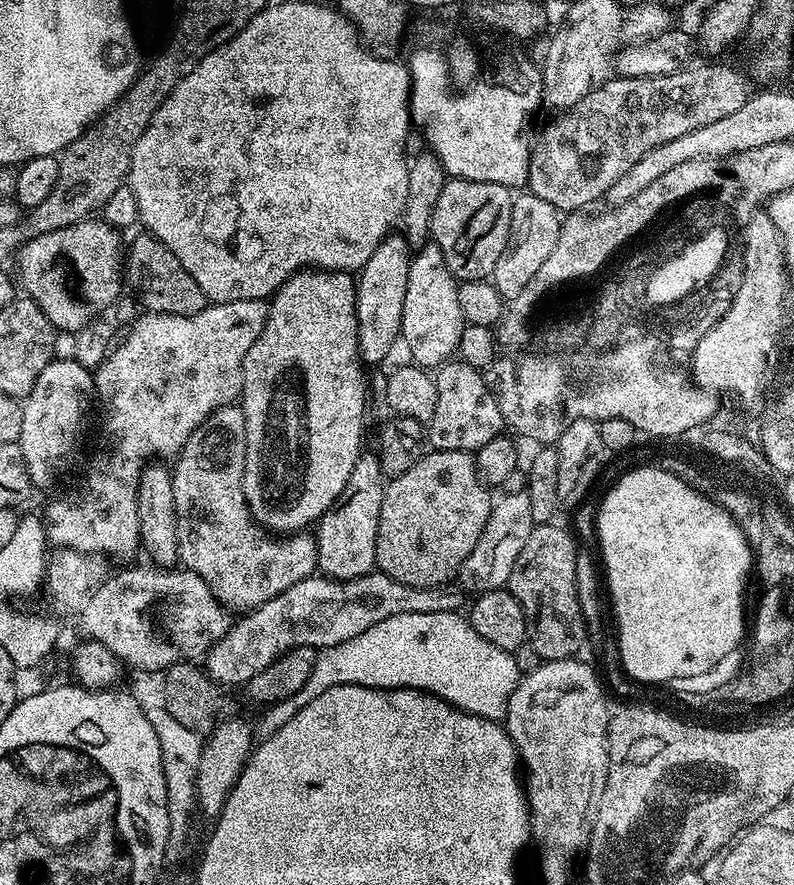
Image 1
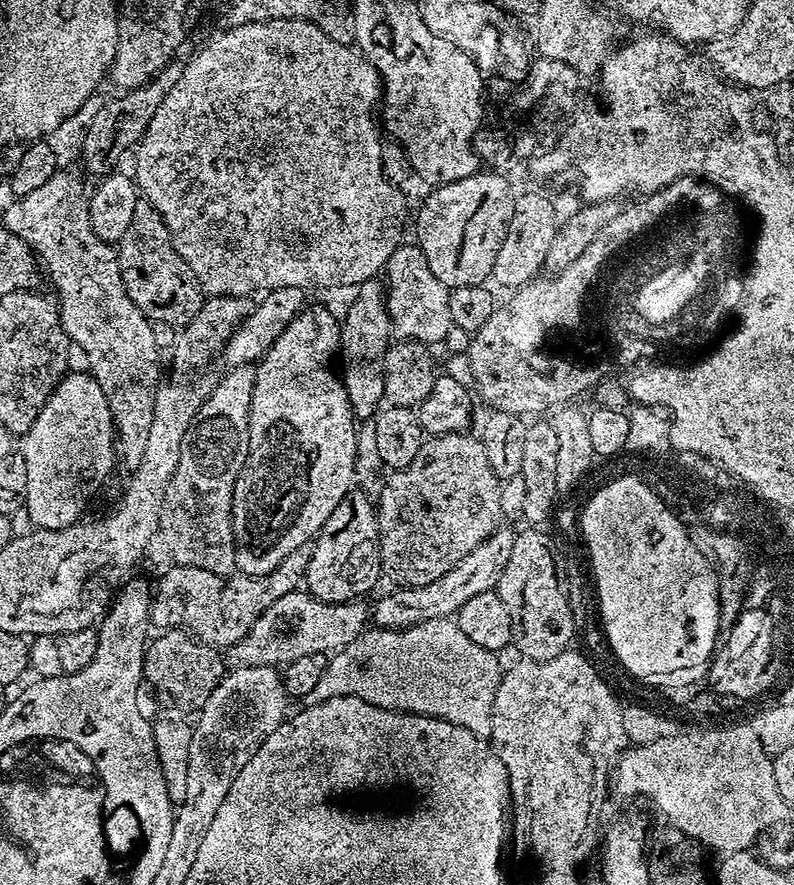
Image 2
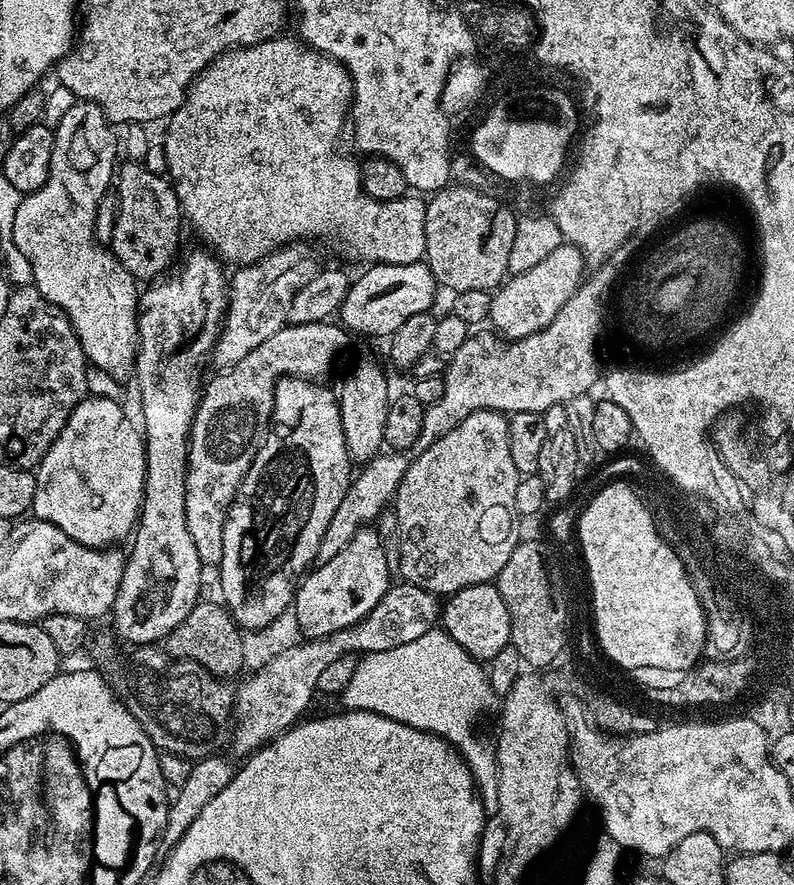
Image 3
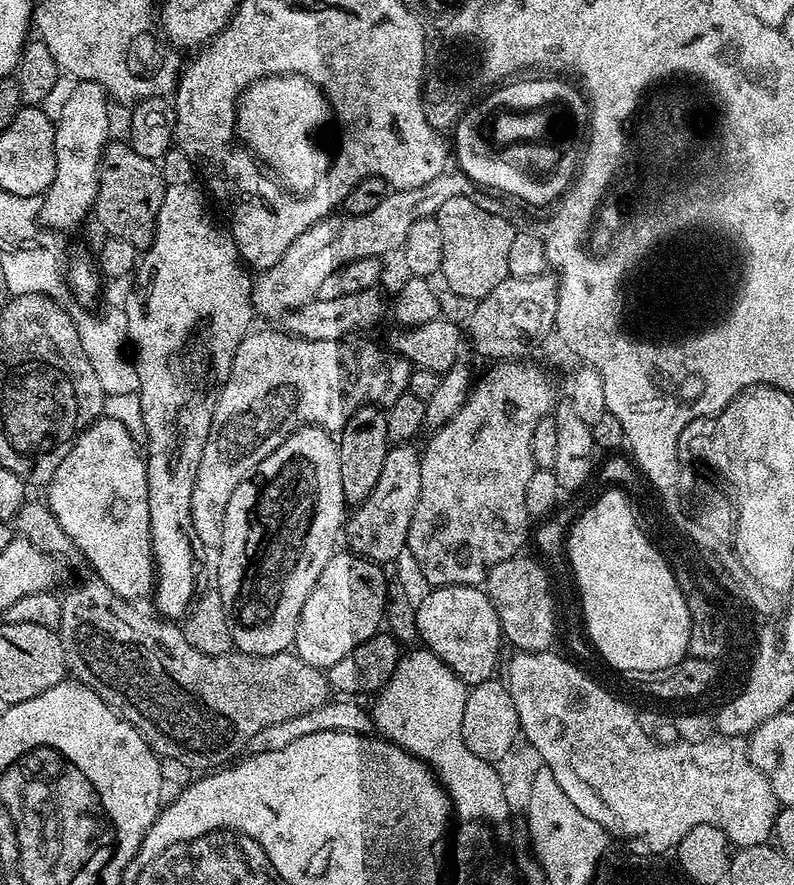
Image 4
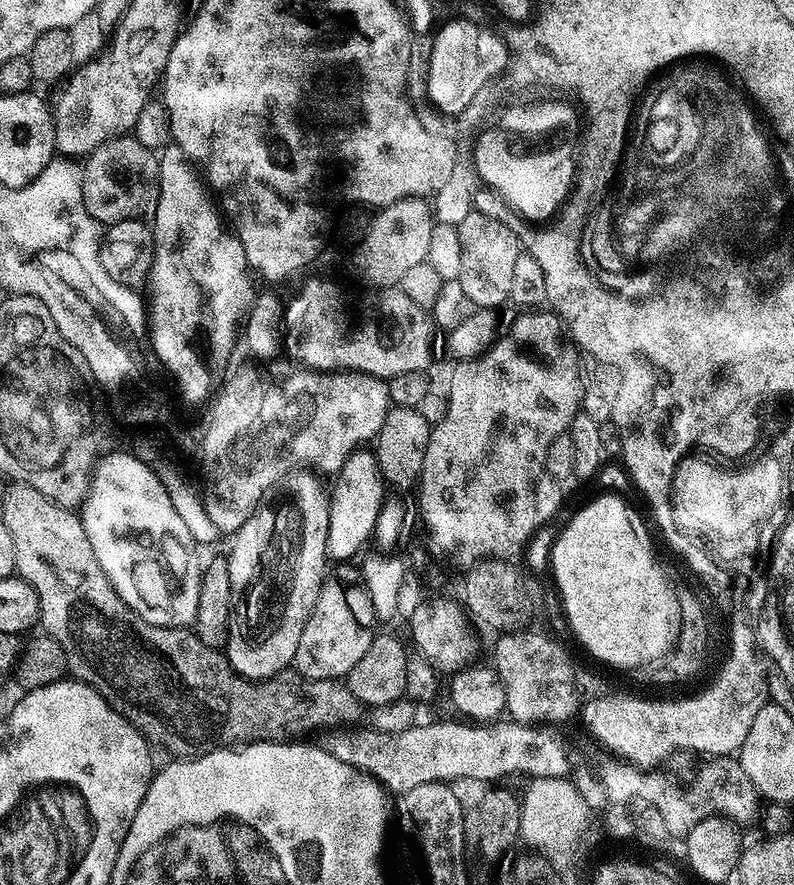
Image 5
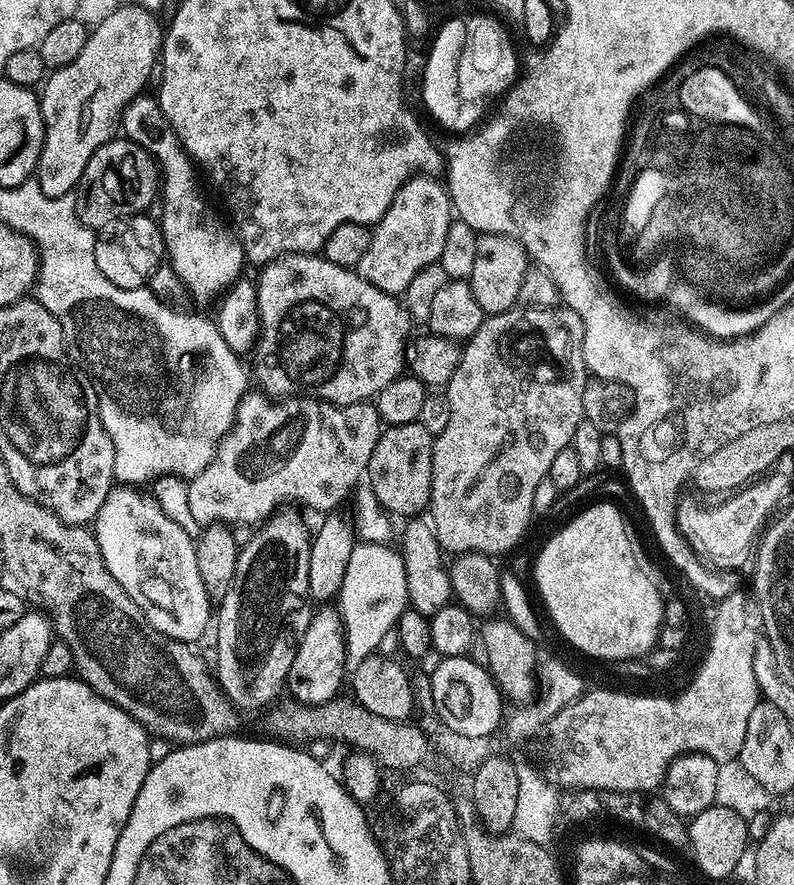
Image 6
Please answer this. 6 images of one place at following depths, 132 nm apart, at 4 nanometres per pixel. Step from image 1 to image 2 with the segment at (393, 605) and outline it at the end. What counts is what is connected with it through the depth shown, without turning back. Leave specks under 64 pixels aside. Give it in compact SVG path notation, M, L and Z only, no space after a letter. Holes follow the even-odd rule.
M297 590L278 598L270 610L266 610L254 622L254 626L238 643L232 645L230 655L239 667L246 666L286 666L302 654L335 654L354 638L362 635L370 624L370 608L363 599L347 600L331 604L319 600L307 590Z

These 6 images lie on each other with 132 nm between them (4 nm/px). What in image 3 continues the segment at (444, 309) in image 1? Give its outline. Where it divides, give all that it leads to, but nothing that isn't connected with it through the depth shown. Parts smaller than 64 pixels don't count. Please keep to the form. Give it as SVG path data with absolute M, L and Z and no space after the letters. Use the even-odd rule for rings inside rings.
M427 263L374 264L365 269L357 280L355 277L349 283L344 304L339 310L338 320L345 329L361 332L364 336L388 338L398 326L402 326L402 322L433 307L432 299L438 293L438 285Z

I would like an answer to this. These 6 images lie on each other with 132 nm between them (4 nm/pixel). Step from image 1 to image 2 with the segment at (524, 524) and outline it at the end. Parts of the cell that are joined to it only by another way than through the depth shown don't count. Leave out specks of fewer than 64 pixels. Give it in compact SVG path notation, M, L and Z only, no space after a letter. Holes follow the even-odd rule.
M501 526L496 532L466 556L454 570L442 574L438 582L430 582L426 586L397 587L397 592L381 598L374 606L374 624L377 628L409 628L422 622L430 622L438 618L452 618L470 602L477 594L486 594L499 589L502 570L506 570L506 562L510 562L510 554L514 551L516 532Z

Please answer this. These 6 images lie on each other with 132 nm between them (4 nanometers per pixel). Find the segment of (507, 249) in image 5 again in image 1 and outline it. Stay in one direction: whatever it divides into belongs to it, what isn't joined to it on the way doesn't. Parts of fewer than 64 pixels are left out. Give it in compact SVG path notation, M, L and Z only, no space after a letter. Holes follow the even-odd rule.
M445 179L442 194L434 202L431 239L442 250L450 274L461 280L487 280L491 277L498 257L506 250L506 238L510 234L510 214L512 213L513 189L494 182L474 182L473 180Z

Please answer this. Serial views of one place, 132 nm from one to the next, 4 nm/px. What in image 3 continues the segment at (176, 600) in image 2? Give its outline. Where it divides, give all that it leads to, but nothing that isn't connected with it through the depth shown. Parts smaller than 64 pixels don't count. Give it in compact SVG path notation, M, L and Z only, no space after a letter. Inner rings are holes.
M384 450L379 456L368 461L351 477L342 502L338 502L338 510L334 510L334 518L330 518L330 526L326 526L326 534L322 534L322 542L318 546L315 563L317 565L330 562L334 554L346 550L350 538L359 528L367 528L384 512L384 507L391 505L396 498L402 478L408 469L410 456L404 450Z

